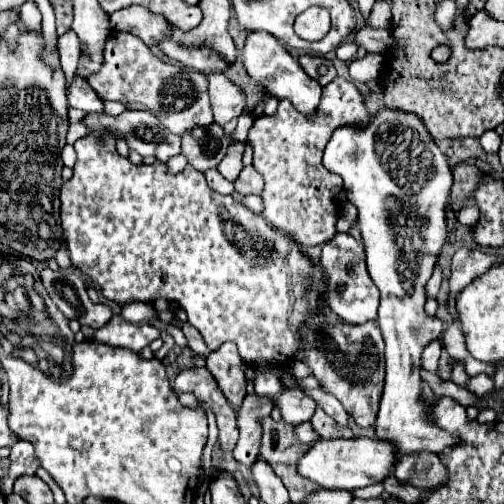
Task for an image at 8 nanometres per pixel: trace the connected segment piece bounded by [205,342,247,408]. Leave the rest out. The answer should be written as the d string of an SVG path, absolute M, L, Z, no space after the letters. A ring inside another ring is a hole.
M233 342L221 344L221 348L209 352L205 356L207 370L213 374L217 384L221 386L225 398L233 408L239 408L245 396L245 362L237 356L237 346Z

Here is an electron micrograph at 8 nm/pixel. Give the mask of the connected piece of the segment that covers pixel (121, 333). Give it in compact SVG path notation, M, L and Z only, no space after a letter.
M113 316L105 326L95 332L95 340L99 344L107 344L113 348L129 348L133 352L143 350L153 340L157 340L161 332L147 324L127 324L121 316Z

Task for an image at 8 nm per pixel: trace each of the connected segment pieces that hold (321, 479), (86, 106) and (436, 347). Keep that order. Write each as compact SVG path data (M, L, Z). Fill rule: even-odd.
M319 438L309 446L305 456L299 460L297 472L299 476L305 476L307 480L325 490L355 490L381 482L385 476L391 474L393 464L395 464L393 444L381 442L377 438L351 438L351 440Z
M75 76L73 82L69 82L67 100L73 108L79 108L83 112L103 112L101 98L81 76Z
M431 340L421 352L421 366L429 372L437 372L439 356L441 356L441 344L437 340Z

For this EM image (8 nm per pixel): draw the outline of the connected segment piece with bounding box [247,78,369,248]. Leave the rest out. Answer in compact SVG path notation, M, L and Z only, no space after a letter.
M337 78L323 88L321 106L313 118L297 114L289 100L279 100L279 108L273 116L263 114L255 118L247 142L253 148L253 168L265 178L265 220L289 234L299 246L305 248L331 240L337 234L337 194L343 190L343 180L323 166L323 148L335 128L349 124L361 126L367 122L369 112L363 106L361 92L353 82L343 78Z

